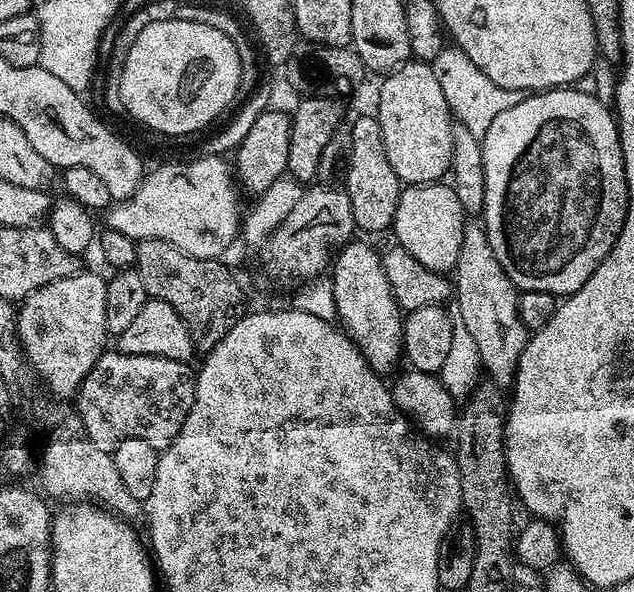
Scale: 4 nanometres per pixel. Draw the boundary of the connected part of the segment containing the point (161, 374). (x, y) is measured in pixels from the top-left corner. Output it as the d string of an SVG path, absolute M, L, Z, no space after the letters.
M102 352L75 394L75 412L91 443L111 451L123 439L147 439L158 451L167 448L191 411L197 382L194 370L186 362L166 357L109 352Z

